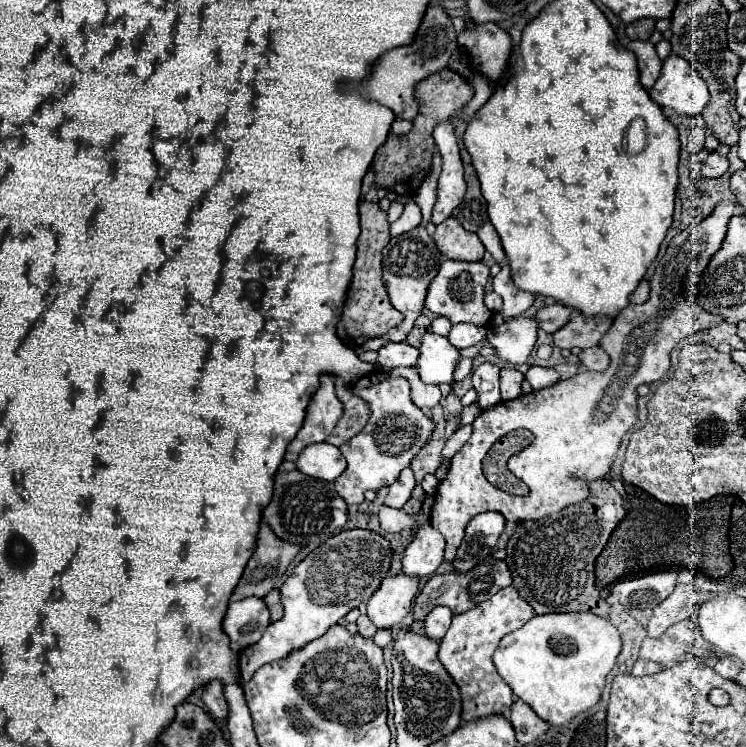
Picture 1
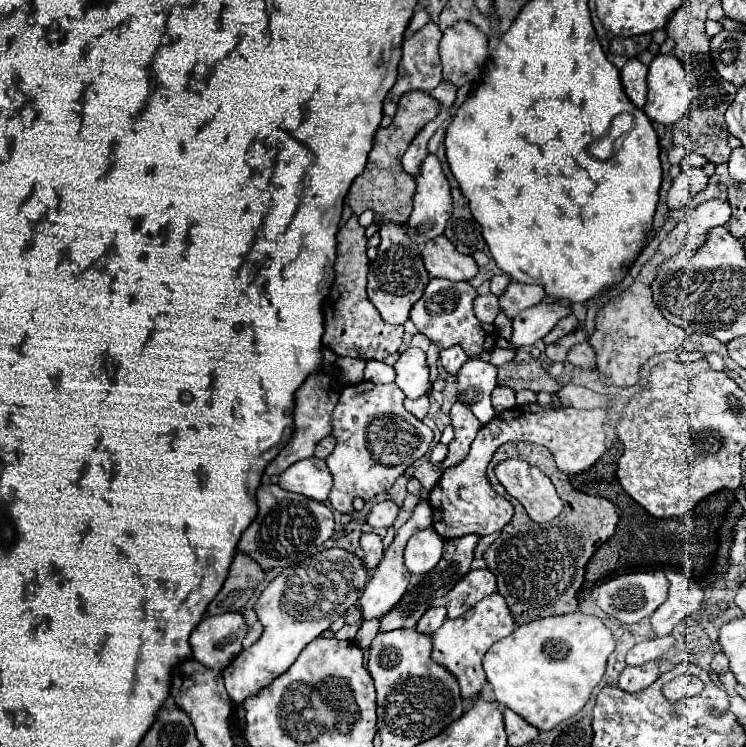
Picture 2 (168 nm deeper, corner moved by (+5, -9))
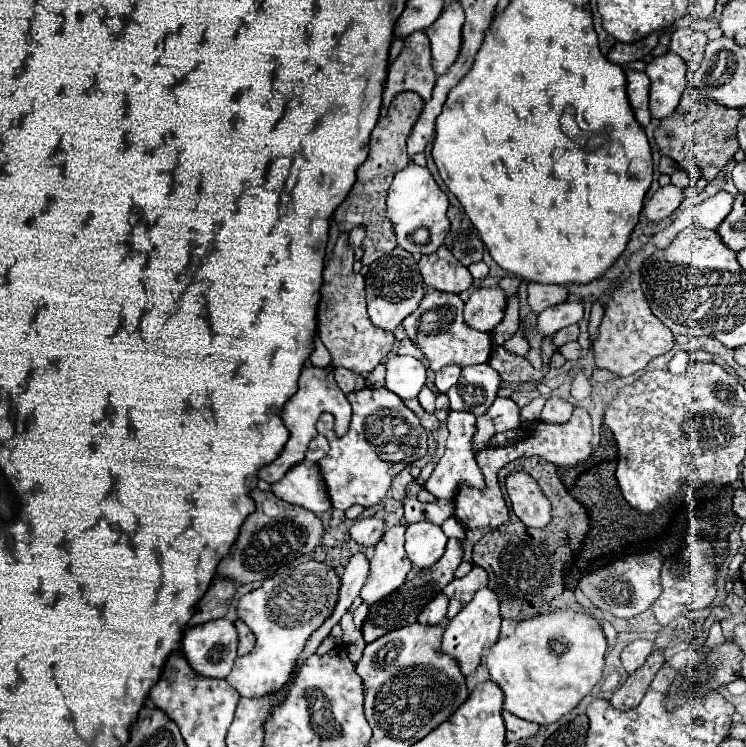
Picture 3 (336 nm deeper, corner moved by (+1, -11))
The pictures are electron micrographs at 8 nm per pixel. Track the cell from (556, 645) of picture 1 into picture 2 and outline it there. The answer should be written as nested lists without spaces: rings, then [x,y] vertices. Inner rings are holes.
[[[575,612],[565,616],[541,618],[533,620],[531,624],[519,626],[515,632],[501,638],[489,648],[483,658],[483,670],[487,674],[487,682],[495,690],[497,702],[505,704],[539,730],[553,730],[559,722],[575,716],[587,704],[593,688],[605,674],[605,662],[613,650],[615,640],[611,630],[599,618]]]

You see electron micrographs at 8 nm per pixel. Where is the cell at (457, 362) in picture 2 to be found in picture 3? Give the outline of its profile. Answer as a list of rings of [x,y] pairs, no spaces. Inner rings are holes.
[[[455,364],[439,370],[437,376],[435,376],[435,390],[437,390],[437,394],[447,394],[447,390],[457,382],[459,374],[461,374],[461,368],[455,366]]]

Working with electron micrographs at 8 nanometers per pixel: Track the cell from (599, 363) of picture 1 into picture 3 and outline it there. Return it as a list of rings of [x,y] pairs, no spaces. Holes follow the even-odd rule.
[[[569,342],[569,344],[563,344],[559,352],[565,356],[565,360],[577,360],[581,356],[581,346],[579,342]]]

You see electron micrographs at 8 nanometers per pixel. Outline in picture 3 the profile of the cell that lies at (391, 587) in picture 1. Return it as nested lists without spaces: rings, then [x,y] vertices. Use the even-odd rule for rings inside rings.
[[[393,526],[383,534],[371,558],[371,576],[367,576],[367,584],[361,588],[363,602],[375,604],[405,582],[413,564],[405,556],[403,544],[405,526]]]

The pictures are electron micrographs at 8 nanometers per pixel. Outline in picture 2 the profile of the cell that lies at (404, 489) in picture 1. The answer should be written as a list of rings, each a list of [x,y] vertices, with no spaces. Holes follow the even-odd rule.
[[[387,498],[373,506],[373,510],[367,516],[367,522],[375,528],[389,528],[395,522],[397,514],[399,514],[399,506]]]

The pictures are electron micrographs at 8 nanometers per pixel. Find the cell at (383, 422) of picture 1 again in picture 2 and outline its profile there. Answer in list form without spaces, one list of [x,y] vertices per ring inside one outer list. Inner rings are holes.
[[[359,382],[355,386],[347,386],[341,392],[341,398],[333,410],[333,436],[337,438],[335,450],[325,458],[331,474],[333,474],[333,490],[329,494],[331,508],[339,510],[341,514],[353,514],[353,500],[359,496],[363,500],[373,498],[375,494],[387,492],[393,482],[425,452],[429,450],[433,442],[433,430],[425,426],[421,420],[417,420],[411,412],[403,408],[405,394],[399,390],[399,386],[391,384],[373,384],[373,382]]]

